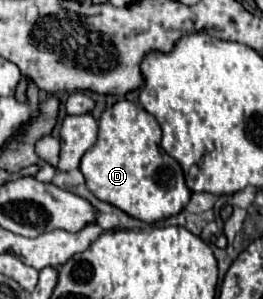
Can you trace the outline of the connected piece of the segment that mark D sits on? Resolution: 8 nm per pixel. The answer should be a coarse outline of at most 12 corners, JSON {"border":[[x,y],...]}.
{"border":[[133,101],[99,117],[87,189],[155,223],[191,197],[161,127]]}

